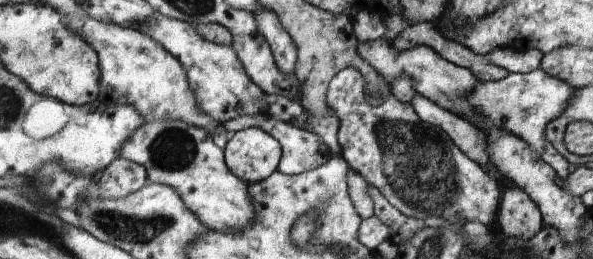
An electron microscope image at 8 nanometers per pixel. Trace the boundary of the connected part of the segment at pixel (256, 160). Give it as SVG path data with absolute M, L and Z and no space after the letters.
M259 127L234 133L224 150L229 170L248 184L269 179L280 167L280 142Z

